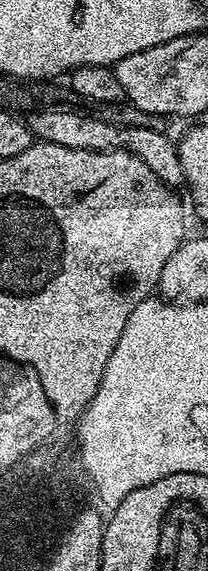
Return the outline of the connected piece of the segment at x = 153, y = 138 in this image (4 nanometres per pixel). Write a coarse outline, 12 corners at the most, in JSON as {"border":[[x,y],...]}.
{"border":[[65,106],[30,112],[38,141],[135,154],[164,184],[185,184],[178,145]]}

